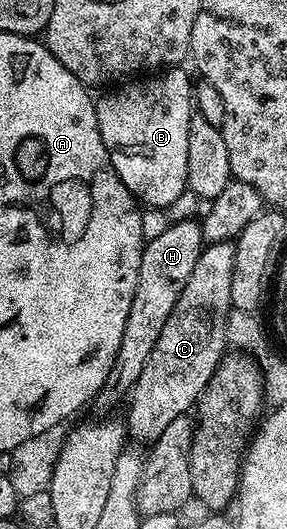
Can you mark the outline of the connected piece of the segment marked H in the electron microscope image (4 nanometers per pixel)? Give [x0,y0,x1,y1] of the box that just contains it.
[96,220,202,410]

